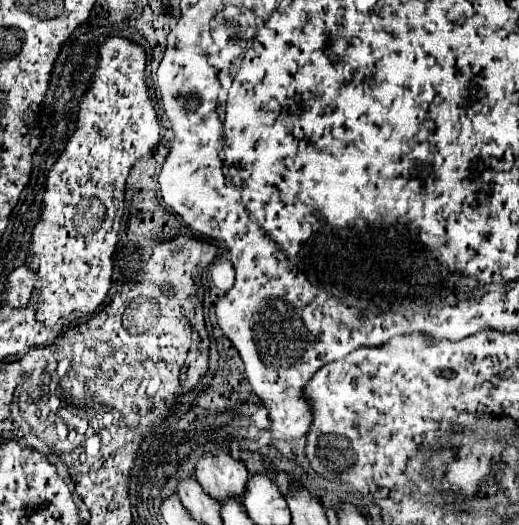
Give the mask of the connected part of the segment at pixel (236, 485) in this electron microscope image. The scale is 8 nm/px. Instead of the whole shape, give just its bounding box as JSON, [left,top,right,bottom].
[195,451,249,503]

